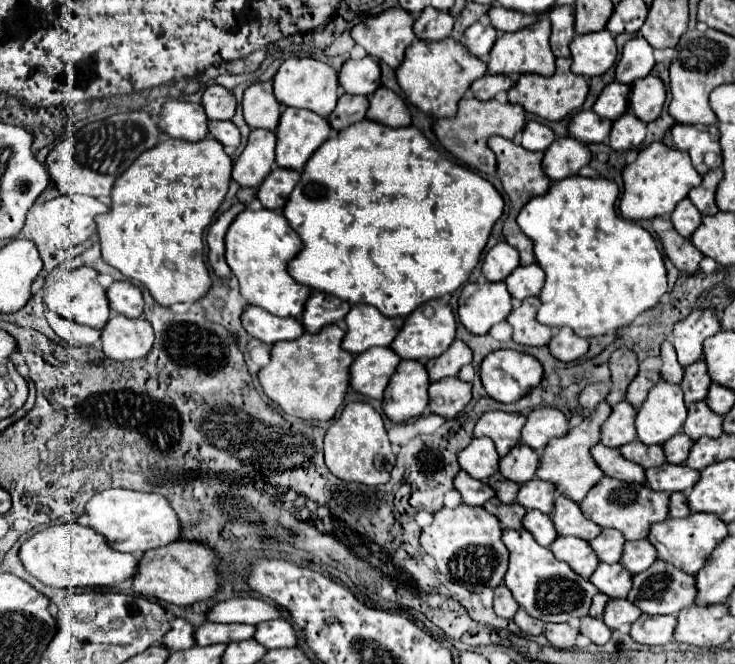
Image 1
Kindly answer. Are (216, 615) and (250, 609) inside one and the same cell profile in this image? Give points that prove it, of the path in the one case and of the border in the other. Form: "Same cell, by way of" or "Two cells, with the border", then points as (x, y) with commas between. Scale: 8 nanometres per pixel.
Same cell, by way of (247, 613)

